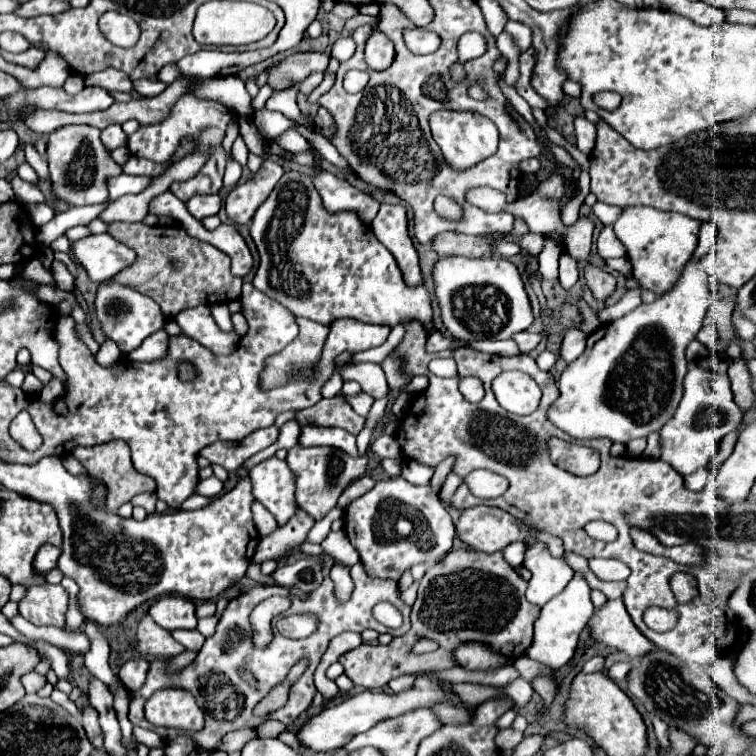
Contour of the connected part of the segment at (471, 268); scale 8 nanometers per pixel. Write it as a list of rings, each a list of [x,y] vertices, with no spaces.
[[[441,258],[433,268],[435,294],[447,332],[459,340],[507,340],[531,326],[533,314],[515,264],[503,258]]]

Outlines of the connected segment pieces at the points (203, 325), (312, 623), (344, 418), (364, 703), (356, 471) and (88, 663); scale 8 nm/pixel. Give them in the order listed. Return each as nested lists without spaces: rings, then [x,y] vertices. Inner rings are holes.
[[[195,306],[195,308],[187,308],[181,314],[175,316],[175,322],[179,324],[181,332],[195,338],[197,342],[201,342],[205,348],[209,348],[215,356],[227,356],[233,354],[233,350],[237,350],[241,336],[231,330],[231,332],[223,332],[211,312],[209,306]]]
[[[314,614],[292,615],[282,618],[276,627],[287,638],[305,638],[317,628],[317,617]]]
[[[341,396],[323,398],[315,406],[299,410],[297,416],[295,416],[295,420],[299,422],[299,426],[307,426],[307,424],[337,426],[337,428],[343,428],[343,430],[347,430],[347,432],[351,432],[355,436],[367,424],[367,418],[359,416]]]
[[[417,676],[417,682],[411,690],[405,690],[401,694],[385,694],[385,692],[371,692],[365,690],[361,694],[355,694],[353,698],[347,698],[345,702],[325,708],[315,716],[309,716],[305,720],[305,724],[297,730],[297,742],[303,748],[309,748],[313,752],[329,752],[329,750],[337,750],[341,746],[345,746],[355,734],[369,730],[371,726],[375,726],[377,722],[385,720],[385,718],[395,718],[399,714],[405,714],[409,710],[415,708],[427,708],[435,702],[449,702],[453,706],[457,706],[461,700],[453,694],[449,694],[447,690],[443,690],[443,682],[437,680],[429,680],[425,676]]]
[[[295,446],[289,450],[285,458],[287,466],[293,470],[295,476],[295,502],[297,508],[301,508],[305,514],[309,514],[315,522],[323,520],[335,506],[343,490],[357,478],[365,476],[367,470],[367,458],[353,458],[345,454],[343,450],[333,450],[329,446],[315,446],[315,448],[303,448]]]
[[[88,619],[85,620],[84,632],[91,640],[90,649],[84,654],[85,667],[106,685],[117,684],[109,663],[111,650],[106,637],[99,631],[98,626]]]

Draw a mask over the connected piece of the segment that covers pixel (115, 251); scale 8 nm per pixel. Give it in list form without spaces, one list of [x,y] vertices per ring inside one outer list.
[[[91,234],[71,242],[71,252],[91,282],[101,284],[135,260],[135,252],[109,234]]]

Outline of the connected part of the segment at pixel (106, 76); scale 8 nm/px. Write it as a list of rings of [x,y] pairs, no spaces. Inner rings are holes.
[[[101,70],[85,76],[85,86],[101,86],[107,90],[121,90],[121,92],[131,92],[131,78],[127,74],[121,74],[119,70]]]

